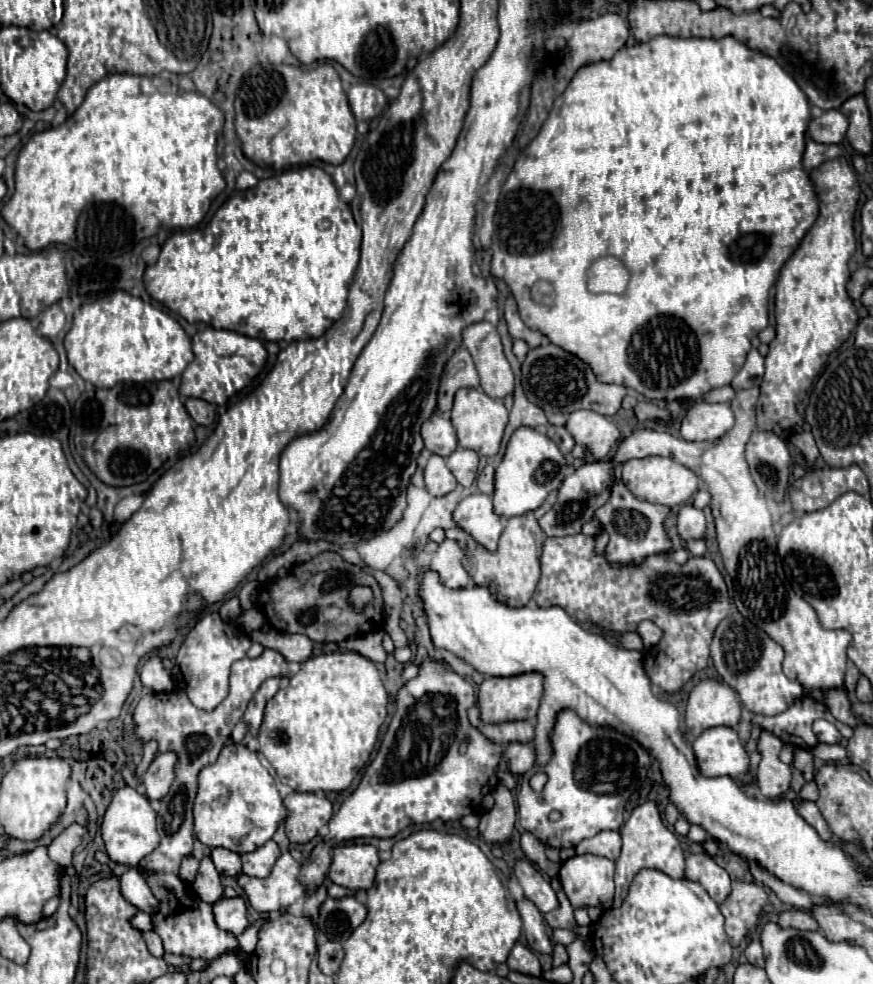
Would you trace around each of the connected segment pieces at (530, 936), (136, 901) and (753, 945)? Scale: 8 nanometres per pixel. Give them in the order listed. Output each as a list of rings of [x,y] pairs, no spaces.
[[[527,899],[519,901],[517,903],[517,909],[519,909],[519,915],[523,919],[523,931],[525,931],[525,937],[527,937],[529,947],[533,951],[537,951],[537,953],[551,955],[555,945],[549,939],[549,935],[545,933],[545,923],[543,923],[541,911],[531,901],[527,901]]]
[[[129,867],[129,871],[121,877],[121,891],[123,891],[123,897],[135,907],[139,907],[141,911],[149,915],[157,913],[159,901],[157,897],[153,897],[153,891],[149,889],[147,881],[135,867]]]
[[[751,941],[751,943],[745,947],[745,957],[747,957],[749,963],[763,967],[765,961],[763,961],[763,947],[761,947],[761,941]]]

